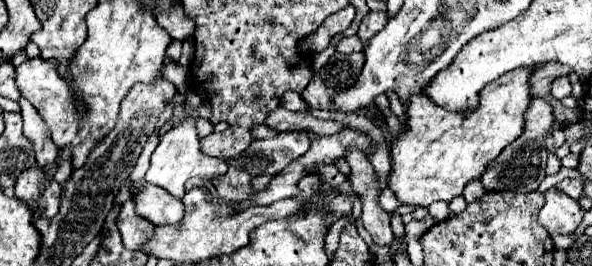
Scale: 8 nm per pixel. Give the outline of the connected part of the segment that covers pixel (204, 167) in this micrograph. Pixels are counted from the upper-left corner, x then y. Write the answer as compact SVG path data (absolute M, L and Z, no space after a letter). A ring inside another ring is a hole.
M188 118L180 126L168 130L160 138L160 142L158 142L158 146L156 146L156 150L150 158L146 182L158 184L158 186L166 188L170 194L174 194L176 198L182 198L184 196L184 184L186 184L188 178L198 176L198 178L204 178L204 180L212 180L216 176L226 174L226 170L228 170L226 160L214 158L214 156L208 156L208 154L202 152L200 136L198 136L198 130L196 130L196 118Z

